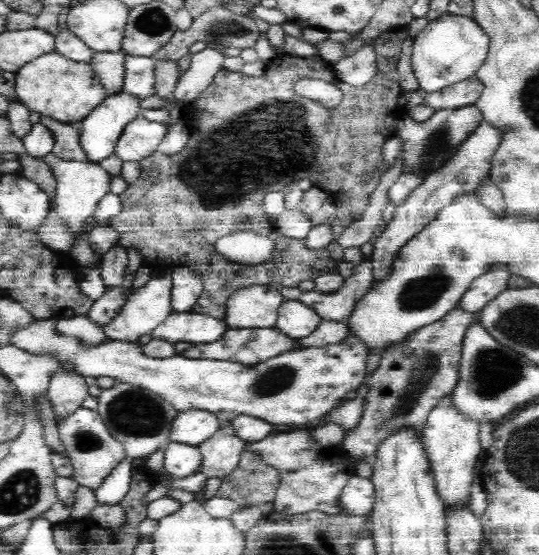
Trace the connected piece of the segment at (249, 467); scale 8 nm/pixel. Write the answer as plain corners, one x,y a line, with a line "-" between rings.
243,451
237,466
221,478
217,497
228,497
240,507
263,507
273,503
280,486
279,471
265,464
255,452

